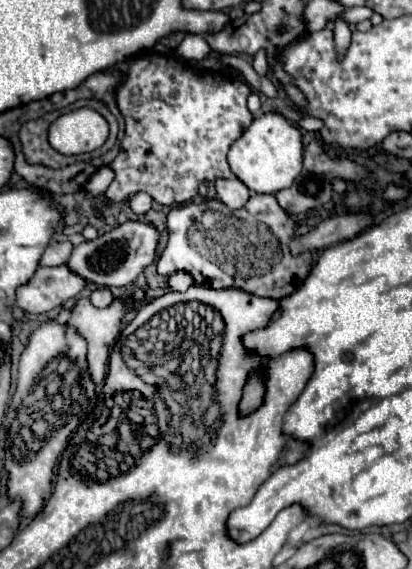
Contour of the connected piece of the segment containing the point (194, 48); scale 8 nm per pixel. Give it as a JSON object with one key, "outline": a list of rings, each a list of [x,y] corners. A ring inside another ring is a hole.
{"outline":[[[187,34],[183,40],[181,40],[181,44],[177,46],[177,50],[175,50],[175,56],[177,58],[183,58],[183,60],[197,60],[197,62],[201,62],[201,60],[205,60],[207,56],[209,56],[209,46],[207,46],[207,42],[201,38],[201,36],[197,36],[197,34]]]}

